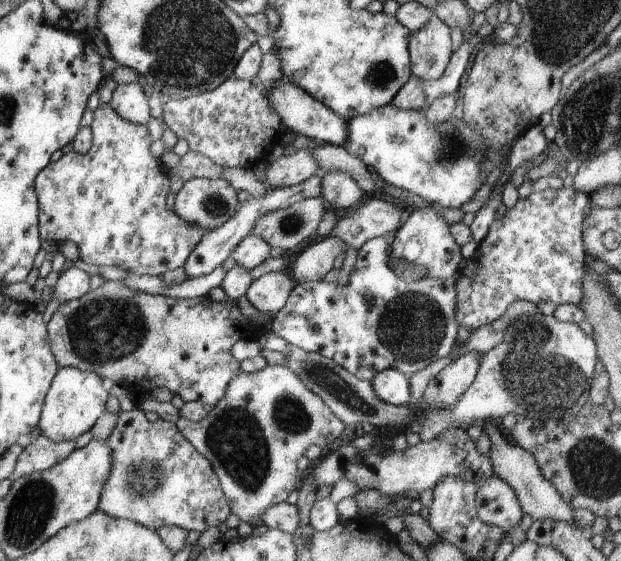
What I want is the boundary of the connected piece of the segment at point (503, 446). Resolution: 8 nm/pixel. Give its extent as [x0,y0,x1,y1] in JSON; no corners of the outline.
[482,421,577,526]

